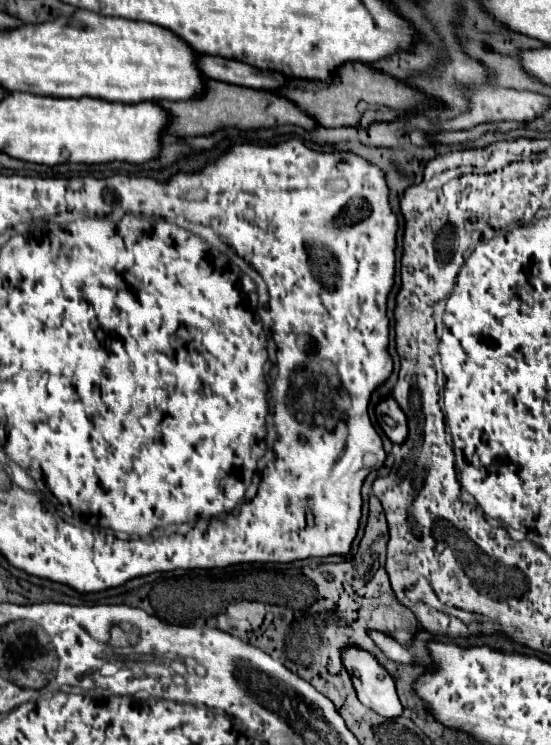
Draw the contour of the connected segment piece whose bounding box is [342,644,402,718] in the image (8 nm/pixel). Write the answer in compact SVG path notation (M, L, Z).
M348 644L342 648L342 664L352 678L358 700L366 708L384 718L396 718L402 714L394 680L374 654L356 644Z

